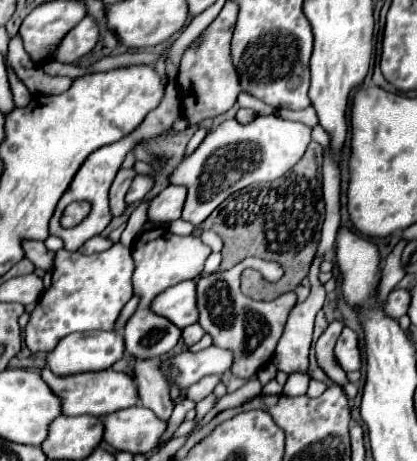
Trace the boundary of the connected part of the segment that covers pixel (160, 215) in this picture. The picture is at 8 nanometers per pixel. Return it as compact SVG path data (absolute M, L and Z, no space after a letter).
M168 185L154 199L150 199L146 221L148 223L170 223L180 217L182 205L186 199L186 189L180 185Z

